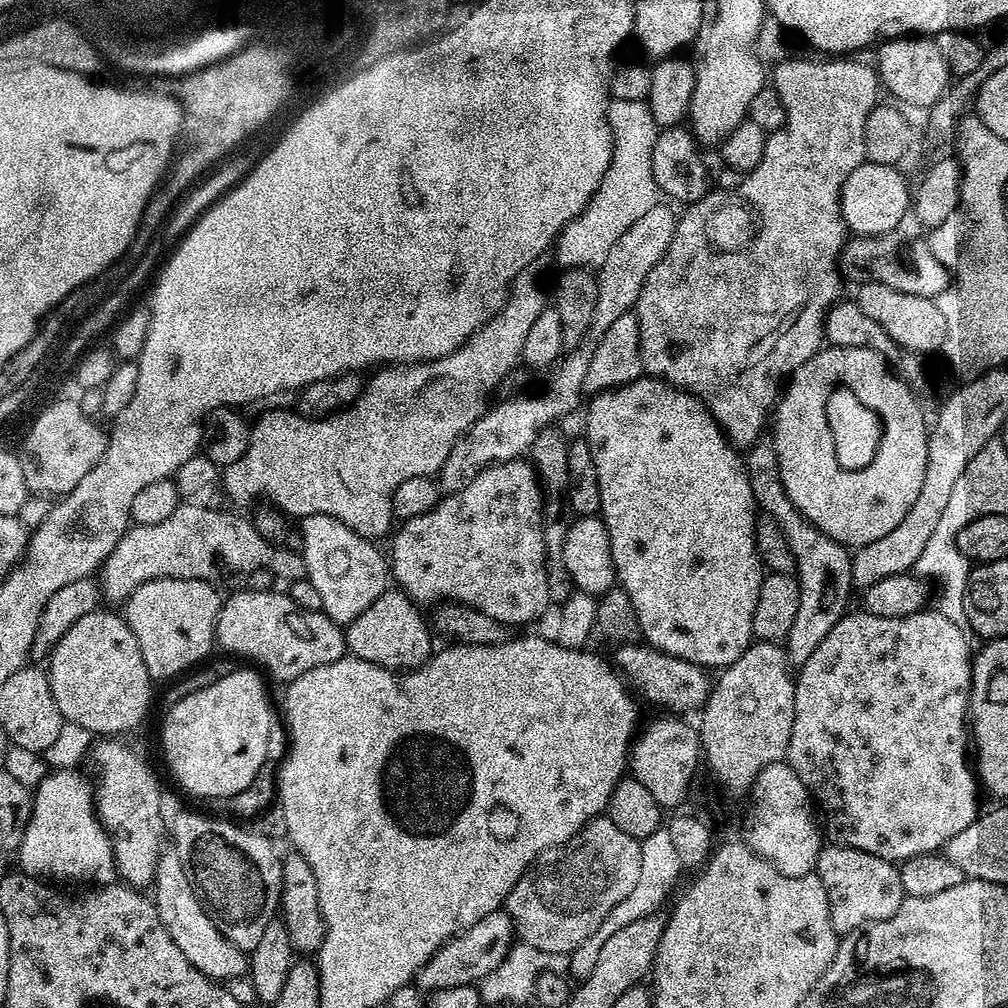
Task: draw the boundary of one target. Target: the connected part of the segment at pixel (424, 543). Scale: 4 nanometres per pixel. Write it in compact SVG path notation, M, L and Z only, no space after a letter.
M527 459L507 460L482 470L470 486L462 486L462 490L437 499L436 505L426 510L426 514L403 521L391 537L392 556L390 552L390 576L395 583L396 580L400 583L397 584L399 591L406 593L418 606L436 606L441 602L465 604L509 626L538 619L550 608L546 586L548 555L544 541L546 507L540 487L542 481Z

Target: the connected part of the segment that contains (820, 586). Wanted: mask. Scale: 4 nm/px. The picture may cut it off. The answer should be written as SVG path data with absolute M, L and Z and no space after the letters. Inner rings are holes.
M757 442L747 449L744 456L744 465L750 478L750 490L754 490L757 509L761 513L772 516L774 522L778 522L782 534L786 534L786 540L790 542L790 550L794 550L794 560L796 562L794 575L800 589L798 590L798 614L794 614L794 623L790 625L786 651L788 663L799 666L806 662L806 658L810 658L810 654L814 654L814 650L818 650L822 638L826 638L826 634L830 634L830 630L834 630L837 622L849 611L848 599L851 598L852 592L854 593L852 552L834 538L822 534L822 530L818 530L818 526L814 526L814 522L810 522L810 518L806 518L806 514L802 514L802 510L798 510L798 506L794 502L790 502L790 494L786 492L786 486L782 486L782 474L780 473L776 445L772 442L764 443Z

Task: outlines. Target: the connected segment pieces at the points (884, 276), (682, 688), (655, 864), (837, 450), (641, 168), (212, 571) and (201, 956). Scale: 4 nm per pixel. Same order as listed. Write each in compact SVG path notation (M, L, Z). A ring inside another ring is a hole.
M904 230L874 234L873 236L853 235L845 243L838 267L845 277L859 281L860 272L865 272L867 279L874 284L890 286L902 290L902 294L937 297L950 286L948 267L938 259L933 245L924 240L911 240Z
M644 642L621 644L615 649L615 652L615 667L619 669L625 681L630 685L631 691L641 701L649 700L650 703L664 708L660 710L668 714L688 714L684 712L692 711L695 713L697 710L703 709L704 703L708 701L713 681L710 679L709 673L700 665L691 664L665 652L659 652L658 649Z
M660 827L654 834L650 834L650 838L641 840L640 849L642 850L642 867L632 893L628 897L622 898L622 902L618 902L618 906L614 906L614 910L610 910L610 914L606 914L606 922L602 922L602 926L598 926L598 930L594 930L594 934L590 934L590 938L586 938L586 942L579 944L567 957L569 968L567 971L573 977L575 977L574 975L576 978L586 977L590 974L590 970L594 970L594 966L598 966L598 954L602 950L602 945L613 934L618 934L618 930L630 926L630 922L638 922L638 918L642 918L646 914L659 913L660 907L667 902L668 895L671 894L672 887L676 884L676 879L682 875L678 853L674 850L667 827Z
M848 380L828 384L828 396L824 396L824 424L828 424L832 460L836 460L840 472L868 472L868 468L876 464L876 456L880 456L880 448L884 448L884 436L888 436L888 420L884 420L884 412L872 404L872 384L848 384Z
M609 99L608 121L612 131L612 161L598 190L590 198L586 210L582 210L582 214L573 218L556 237L554 253L556 252L556 260L560 263L561 269L595 269L606 258L606 254L610 254L614 242L618 242L618 238L622 238L622 234L626 234L626 230L630 230L630 226L634 226L634 222L638 222L638 218L642 218L642 214L646 214L646 210L650 210L658 203L658 189L651 169L651 158L653 157L655 139L658 138L661 129L657 125L652 109L643 100L622 102Z
M182 502L163 522L154 522L154 526L137 524L129 527L118 546L98 569L98 583L105 601L117 606L123 605L129 596L151 580L178 578L179 580L200 580L223 586L236 580L243 581L254 570L266 569L273 577L285 583L307 579L308 571L301 553L290 551L282 544L270 543L261 536L251 519L224 511L224 508L208 508Z
M164 850L160 853L160 861L156 867L156 876L151 883L151 891L156 891L154 903L158 910L158 918L162 918L162 926L166 926L166 934L174 938L174 946L186 954L190 966L202 970L211 980L217 982L229 982L235 976L244 976L248 971L249 957L245 949L234 946L214 926L210 914L201 904L192 885L192 879L184 869L184 858L175 850Z

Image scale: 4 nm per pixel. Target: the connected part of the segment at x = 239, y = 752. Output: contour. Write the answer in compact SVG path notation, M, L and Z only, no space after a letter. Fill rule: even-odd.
M234 670L214 686L186 694L164 716L160 740L176 780L195 798L226 798L254 782L258 770L269 763L268 739L272 736L272 704L260 681L261 673Z

